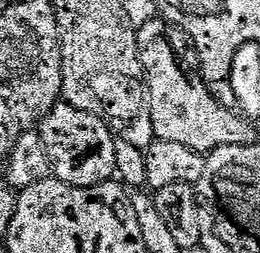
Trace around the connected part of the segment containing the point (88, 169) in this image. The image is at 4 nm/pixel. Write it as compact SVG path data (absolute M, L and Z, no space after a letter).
M57 102L40 117L38 131L42 146L46 148L46 154L52 163L52 176L63 184L89 188L115 177L114 146L117 137L107 120L86 114L86 110Z

